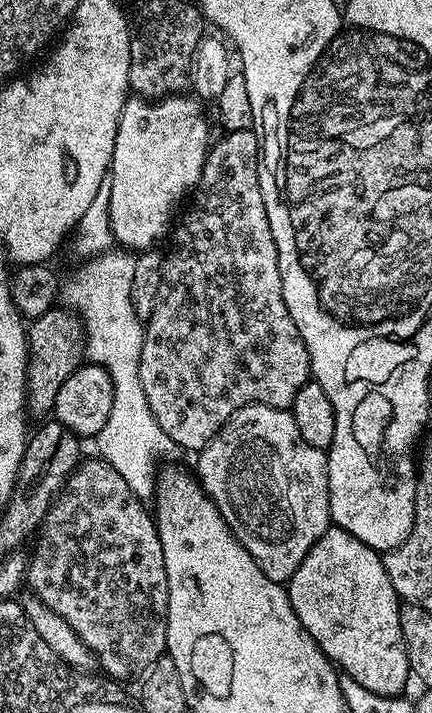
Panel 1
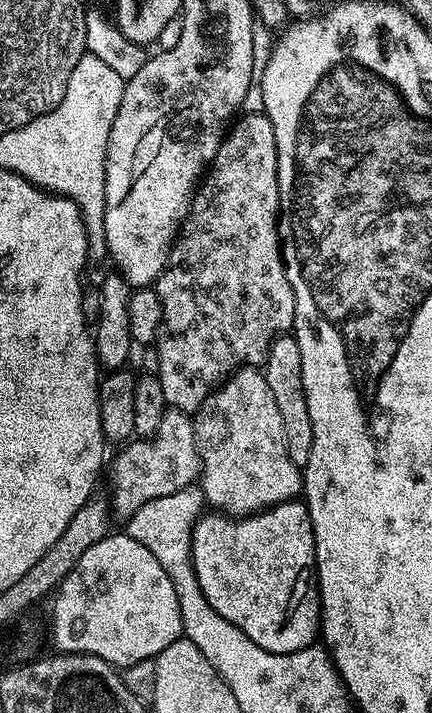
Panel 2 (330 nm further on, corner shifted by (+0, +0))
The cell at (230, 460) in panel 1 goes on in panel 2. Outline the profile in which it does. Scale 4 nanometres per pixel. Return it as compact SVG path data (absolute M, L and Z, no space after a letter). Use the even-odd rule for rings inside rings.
M245 366L236 369L223 384L220 385L216 391L205 398L202 406L196 413L192 421L194 426L194 434L196 435L196 449L200 451L200 463L202 465L202 491L204 499L209 505L212 504L217 513L227 514L232 518L248 518L258 512L263 512L275 506L275 504L286 504L295 501L301 495L304 478L302 475L301 465L292 461L290 454L286 450L286 430L282 426L282 413L278 411L278 406L274 403L274 393L270 390L270 386L266 386L266 378L263 371L256 366Z

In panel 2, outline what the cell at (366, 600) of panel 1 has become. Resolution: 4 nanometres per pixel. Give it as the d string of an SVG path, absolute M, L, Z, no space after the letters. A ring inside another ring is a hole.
M275 504L251 518L211 515L197 520L192 530L192 565L206 602L210 602L210 606L214 606L214 610L226 618L226 622L238 626L246 638L262 646L262 650L290 654L309 647L310 642L315 641L312 639L318 636L318 588L310 582L309 570L316 566L316 547L314 530L308 522L307 504Z

